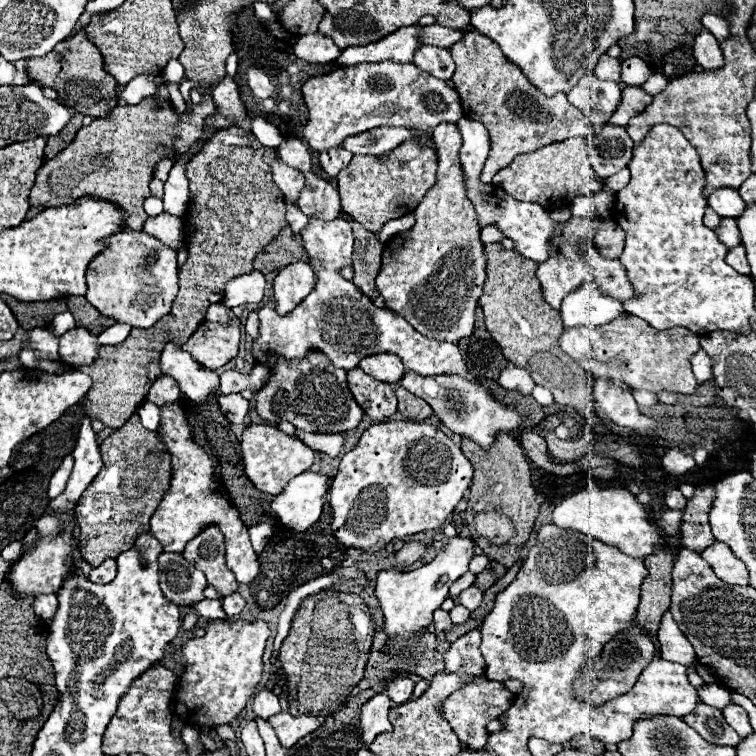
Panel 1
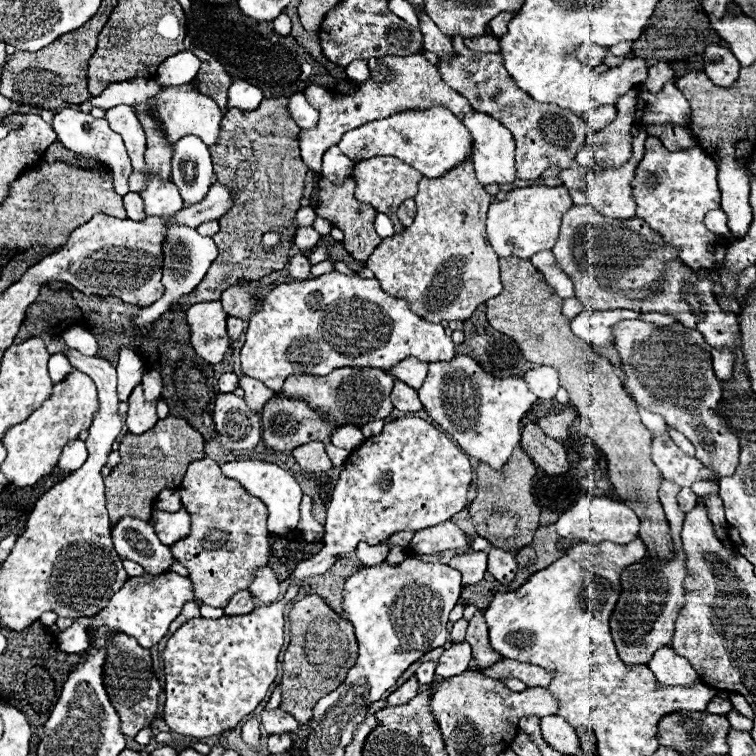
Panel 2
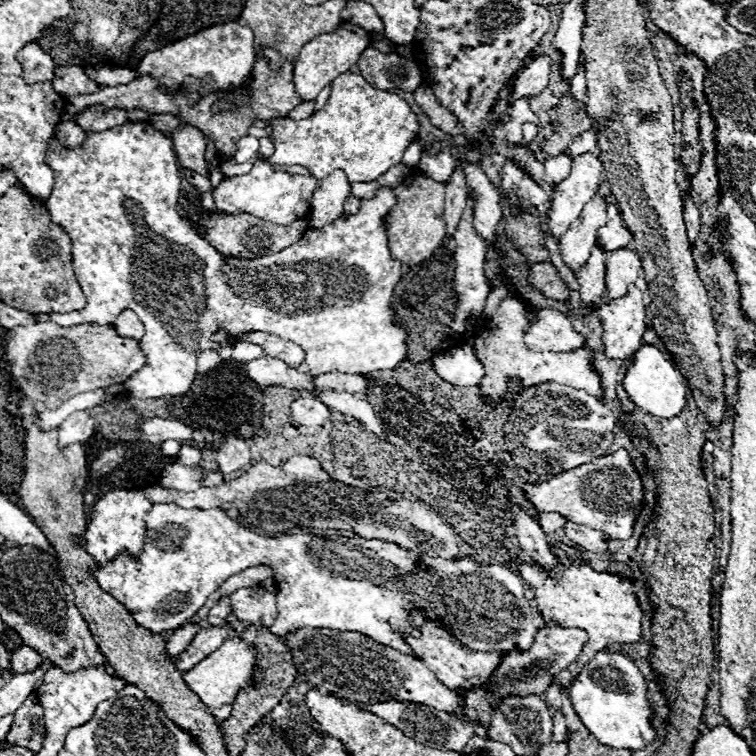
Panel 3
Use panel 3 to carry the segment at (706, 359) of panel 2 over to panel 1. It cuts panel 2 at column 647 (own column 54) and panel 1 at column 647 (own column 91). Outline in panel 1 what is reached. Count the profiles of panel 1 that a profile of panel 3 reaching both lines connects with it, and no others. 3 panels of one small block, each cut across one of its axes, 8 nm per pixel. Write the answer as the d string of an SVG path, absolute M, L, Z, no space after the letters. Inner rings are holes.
M622 314L604 326L568 328L560 336L558 344L590 374L598 378L622 380L632 390L692 394L698 388L690 366L690 356L700 350L700 336L688 328L654 330L644 320Z

